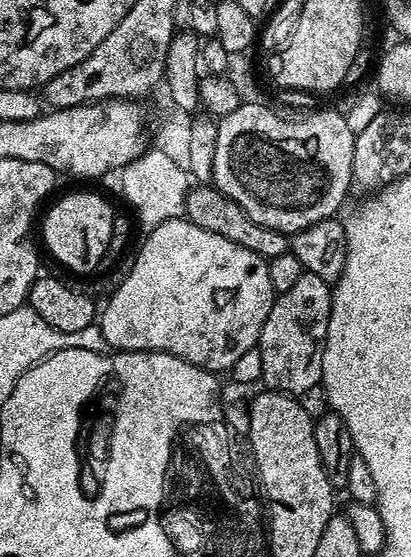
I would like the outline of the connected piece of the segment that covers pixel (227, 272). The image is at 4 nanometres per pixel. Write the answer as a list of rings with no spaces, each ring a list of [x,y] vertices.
[[[187,218],[171,219],[162,227],[151,228],[147,232],[144,244],[136,251],[132,259],[132,268],[124,275],[124,280],[116,287],[116,292],[108,299],[108,304],[103,304],[98,315],[98,326],[104,335],[105,344],[116,351],[161,351],[176,355],[188,363],[198,365],[204,371],[213,373],[231,372],[234,361],[242,357],[242,353],[253,350],[259,344],[262,325],[266,325],[266,317],[270,317],[274,292],[270,285],[270,273],[268,272],[268,260],[258,253],[246,249],[237,243],[229,243],[226,237],[218,237],[218,233],[210,233],[206,229],[189,223]]]

